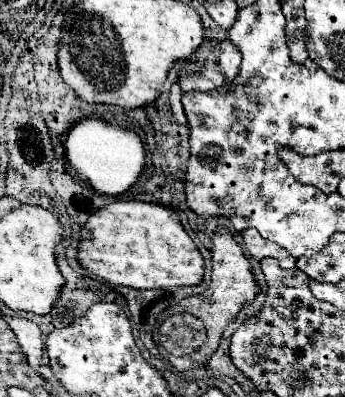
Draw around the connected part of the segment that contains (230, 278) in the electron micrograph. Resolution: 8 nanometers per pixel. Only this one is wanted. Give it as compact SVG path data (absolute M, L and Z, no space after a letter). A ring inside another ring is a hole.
M218 227L214 239L212 239L212 283L208 287L208 291L204 291L198 297L188 297L184 301L180 301L180 305L184 307L186 313L198 317L200 321L204 321L206 325L206 343L196 349L190 355L184 357L174 357L170 353L160 351L178 371L186 371L186 369L194 369L194 367L202 367L210 355L218 349L220 339L226 331L226 327L234 321L234 317L240 313L242 307L250 305L254 301L254 297L260 293L260 287L256 283L256 277L252 275L252 267L248 263L248 259L244 257L242 247L234 241L232 233L226 227Z

